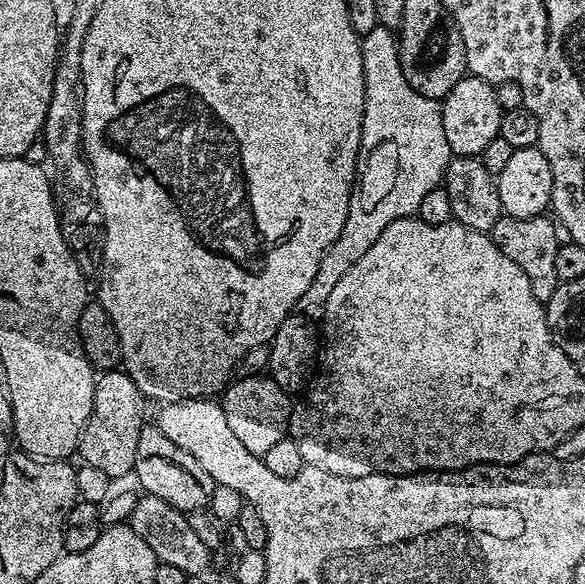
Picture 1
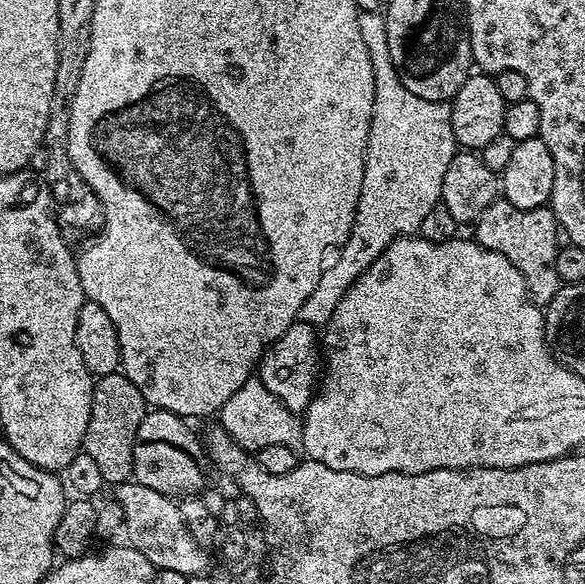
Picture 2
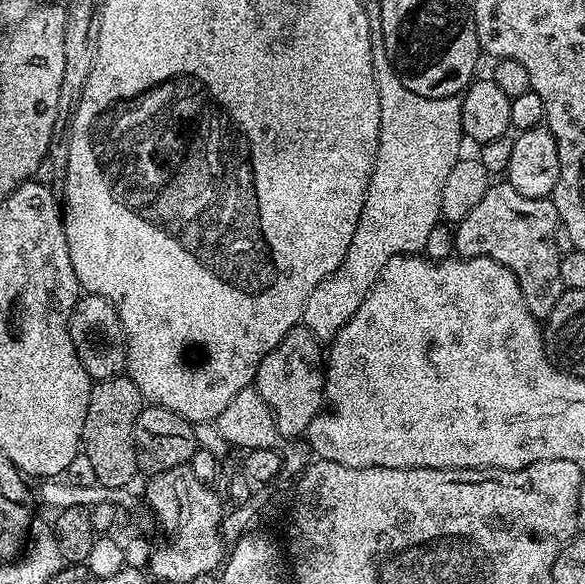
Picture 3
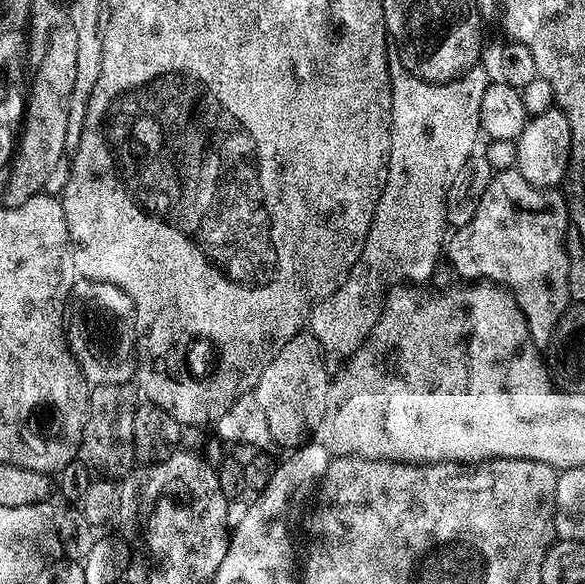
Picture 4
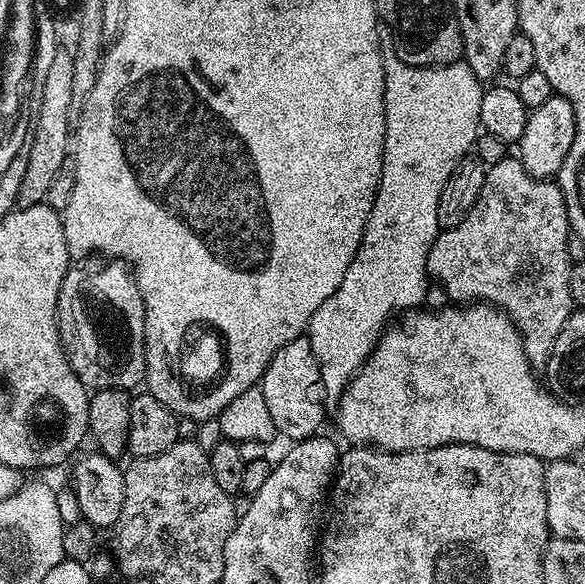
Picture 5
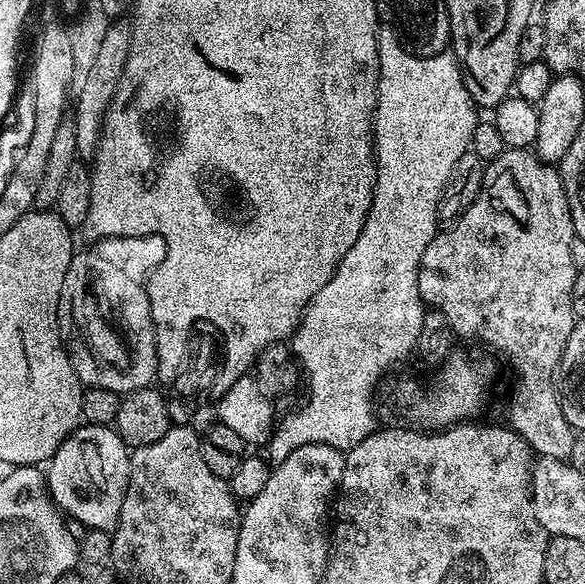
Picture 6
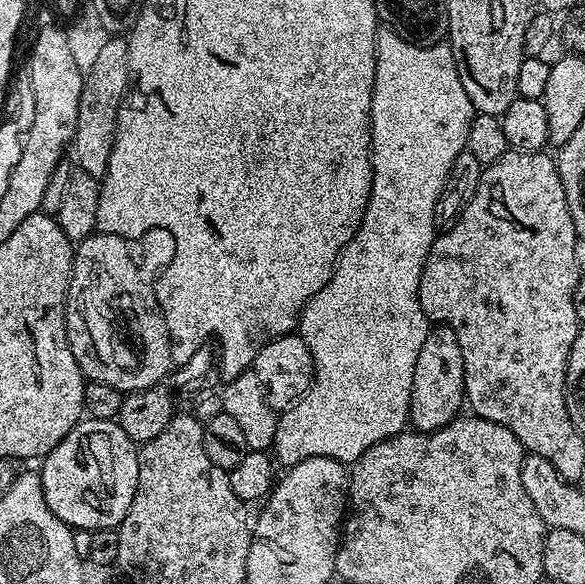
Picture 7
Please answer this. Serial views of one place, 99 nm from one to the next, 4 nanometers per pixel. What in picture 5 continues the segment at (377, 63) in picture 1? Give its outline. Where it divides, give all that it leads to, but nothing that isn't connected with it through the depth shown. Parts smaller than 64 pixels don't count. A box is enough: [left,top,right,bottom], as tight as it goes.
[306,50,486,398]

